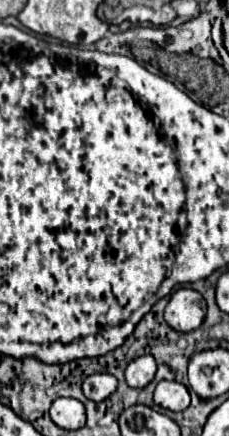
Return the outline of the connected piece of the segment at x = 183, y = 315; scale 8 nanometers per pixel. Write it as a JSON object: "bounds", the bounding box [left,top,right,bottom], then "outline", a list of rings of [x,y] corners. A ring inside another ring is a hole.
{"bounds":[165,287,205,333],"outline":[[[181,287],[177,289],[167,307],[165,307],[165,321],[181,333],[193,331],[201,325],[203,317],[205,317],[205,299],[201,293],[197,293],[195,289],[187,289]]]}

